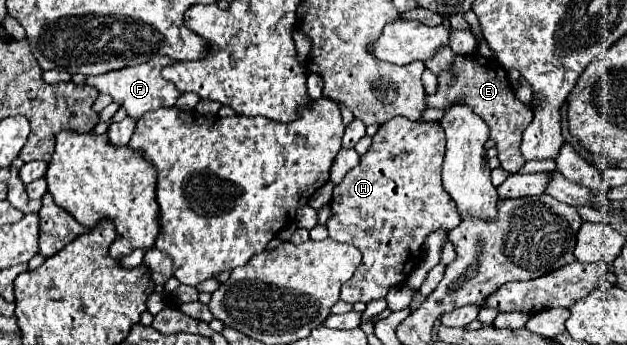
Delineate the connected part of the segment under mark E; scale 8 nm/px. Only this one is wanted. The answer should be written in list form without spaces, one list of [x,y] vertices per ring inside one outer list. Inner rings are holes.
[[[477,53],[457,55],[453,71],[449,75],[439,75],[437,95],[427,95],[427,107],[445,109],[453,101],[469,105],[473,109],[473,113],[477,113],[487,123],[487,127],[491,129],[491,139],[497,143],[497,149],[499,149],[501,167],[507,173],[517,173],[525,165],[519,145],[521,145],[521,135],[523,135],[525,127],[533,119],[533,111],[529,109],[529,105],[521,103],[515,97],[515,93],[511,91],[507,71],[501,67],[501,63],[493,57],[487,59]],[[453,75],[457,75],[457,77],[453,77]]]

